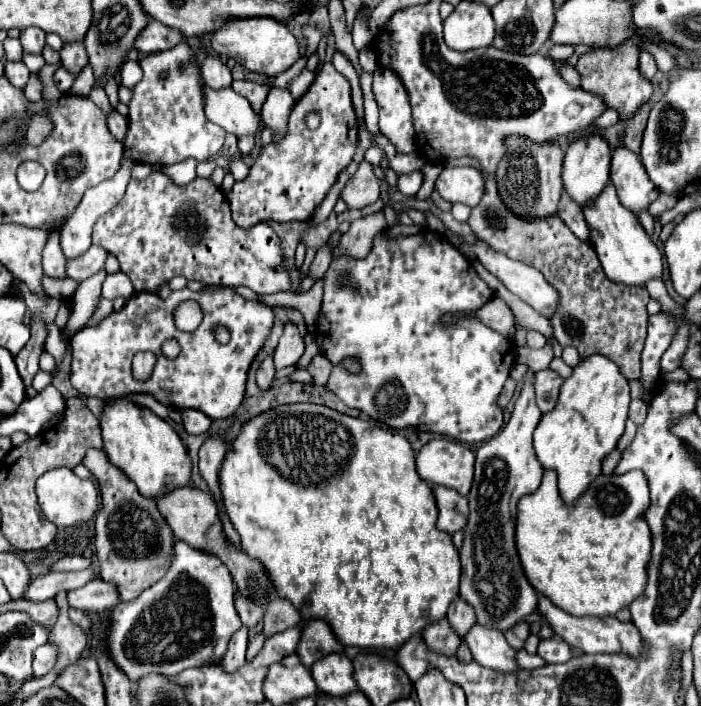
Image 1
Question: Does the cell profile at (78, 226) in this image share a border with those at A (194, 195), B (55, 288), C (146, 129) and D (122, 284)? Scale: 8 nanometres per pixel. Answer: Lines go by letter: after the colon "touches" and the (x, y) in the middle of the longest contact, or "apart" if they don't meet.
A: touches (108, 211)
B: apart
C: touches (129, 159)
D: apart

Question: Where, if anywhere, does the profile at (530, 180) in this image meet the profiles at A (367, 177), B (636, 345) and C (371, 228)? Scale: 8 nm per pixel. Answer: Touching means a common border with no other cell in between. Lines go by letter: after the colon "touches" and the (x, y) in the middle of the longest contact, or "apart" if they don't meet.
A: apart
B: touches (512, 210)
C: apart

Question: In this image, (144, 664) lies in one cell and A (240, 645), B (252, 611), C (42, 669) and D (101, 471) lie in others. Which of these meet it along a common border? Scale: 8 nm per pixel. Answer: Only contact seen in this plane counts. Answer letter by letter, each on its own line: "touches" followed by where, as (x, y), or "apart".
A: touches (228, 645)
B: touches (236, 610)
C: apart
D: touches (158, 579)

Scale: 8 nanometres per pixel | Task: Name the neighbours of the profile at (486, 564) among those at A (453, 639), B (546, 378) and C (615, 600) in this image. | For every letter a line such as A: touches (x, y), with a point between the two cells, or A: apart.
A: apart
B: touches (535, 396)
C: touches (515, 535)

